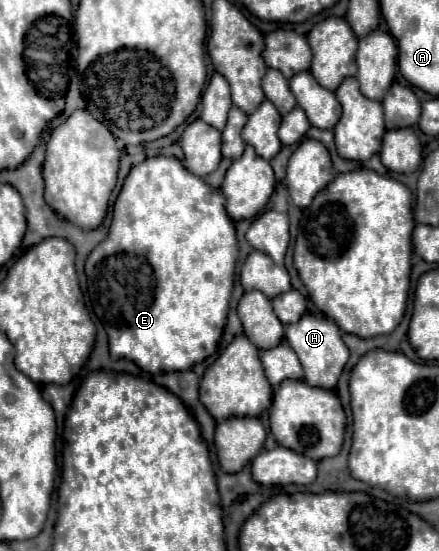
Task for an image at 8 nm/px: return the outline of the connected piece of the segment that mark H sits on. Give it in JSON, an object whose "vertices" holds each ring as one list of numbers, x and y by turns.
{"vertices":[[305,313,295,325,285,327,285,341,297,353,297,357,303,365,303,371,305,371,305,381,309,385,329,389,329,391,335,389,337,379,349,359,349,351,341,339,341,329,331,319]]}

